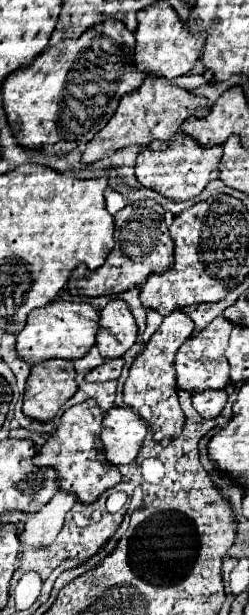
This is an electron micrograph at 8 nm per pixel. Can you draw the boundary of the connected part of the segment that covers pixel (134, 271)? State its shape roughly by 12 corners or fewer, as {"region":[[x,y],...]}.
{"region":[[155,199],[115,213],[115,247],[83,263],[69,293],[115,295],[173,265],[165,209]]}

